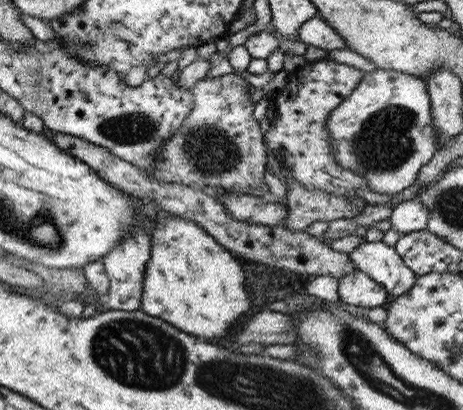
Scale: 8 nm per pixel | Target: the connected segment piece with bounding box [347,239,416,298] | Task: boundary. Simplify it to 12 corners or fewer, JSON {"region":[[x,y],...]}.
{"region":[[381,241],[360,244],[347,256],[358,272],[391,297],[416,276]]}

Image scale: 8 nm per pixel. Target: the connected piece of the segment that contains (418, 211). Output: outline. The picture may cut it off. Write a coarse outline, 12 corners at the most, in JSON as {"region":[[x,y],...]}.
{"region":[[413,198],[393,207],[387,221],[402,234],[426,229],[427,207]]}

